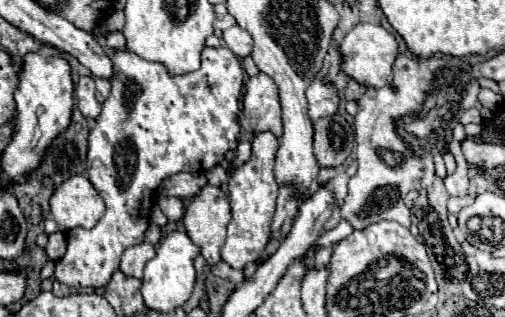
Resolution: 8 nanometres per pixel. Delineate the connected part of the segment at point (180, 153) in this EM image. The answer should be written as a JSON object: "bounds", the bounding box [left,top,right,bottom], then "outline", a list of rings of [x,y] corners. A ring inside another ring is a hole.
{"bounds":[54,47,244,287],"outline":[[[228,47],[202,51],[202,67],[194,73],[172,77],[168,69],[160,63],[150,63],[140,59],[138,55],[122,51],[112,51],[110,55],[114,63],[112,77],[112,93],[102,103],[100,117],[96,117],[94,127],[88,135],[88,179],[100,197],[106,203],[106,211],[102,219],[92,229],[68,231],[68,251],[56,263],[54,277],[68,287],[104,287],[112,273],[120,265],[120,255],[124,249],[138,245],[144,241],[144,233],[148,229],[148,219],[136,219],[142,205],[150,205],[154,201],[154,193],[160,183],[182,171],[208,171],[224,161],[226,151],[234,151],[240,137],[238,113],[240,113],[240,93],[244,81],[244,69],[238,57]]]}

